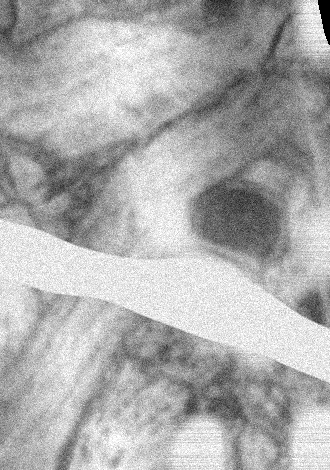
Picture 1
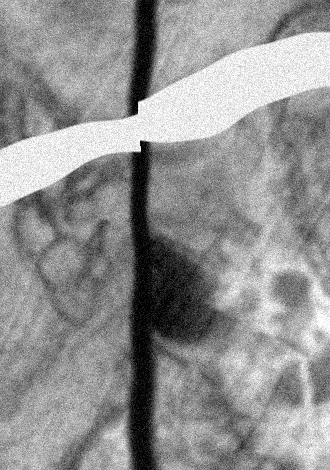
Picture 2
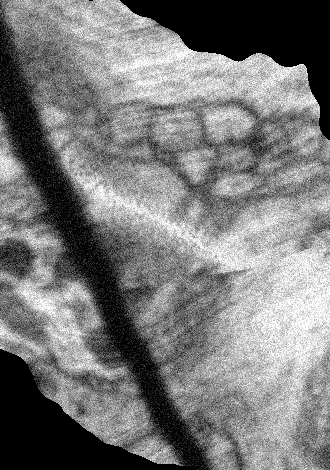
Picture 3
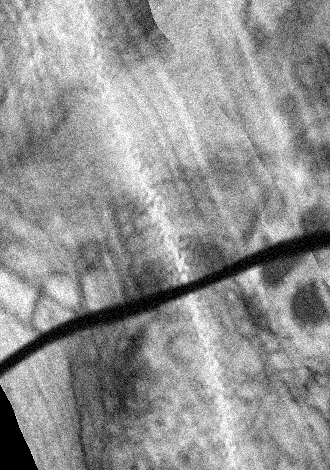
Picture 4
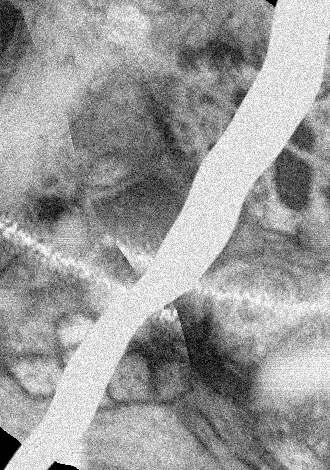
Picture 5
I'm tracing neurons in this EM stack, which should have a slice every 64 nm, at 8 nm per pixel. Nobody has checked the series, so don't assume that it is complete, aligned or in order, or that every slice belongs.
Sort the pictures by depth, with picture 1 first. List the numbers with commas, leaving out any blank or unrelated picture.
1, 2, 3, 4, 5

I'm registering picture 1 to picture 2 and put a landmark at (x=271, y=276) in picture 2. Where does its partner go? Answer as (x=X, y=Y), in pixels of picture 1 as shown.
(x=329, y=207)

